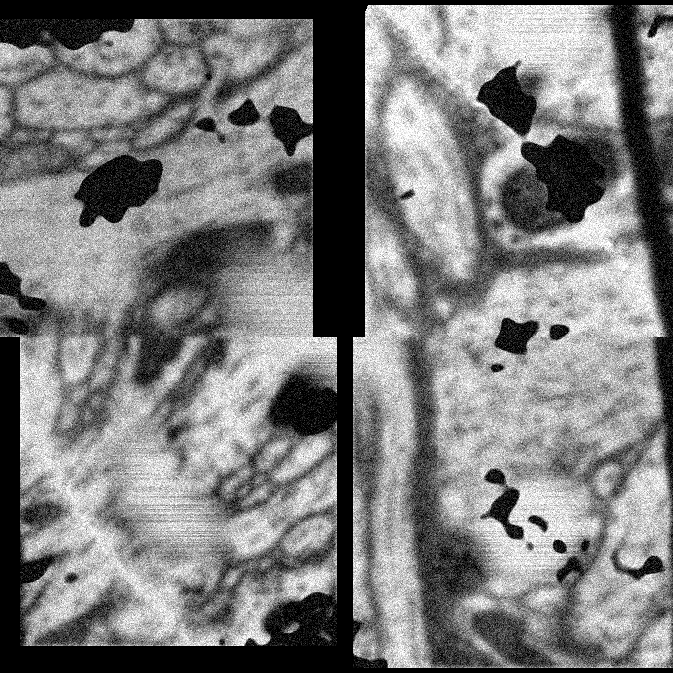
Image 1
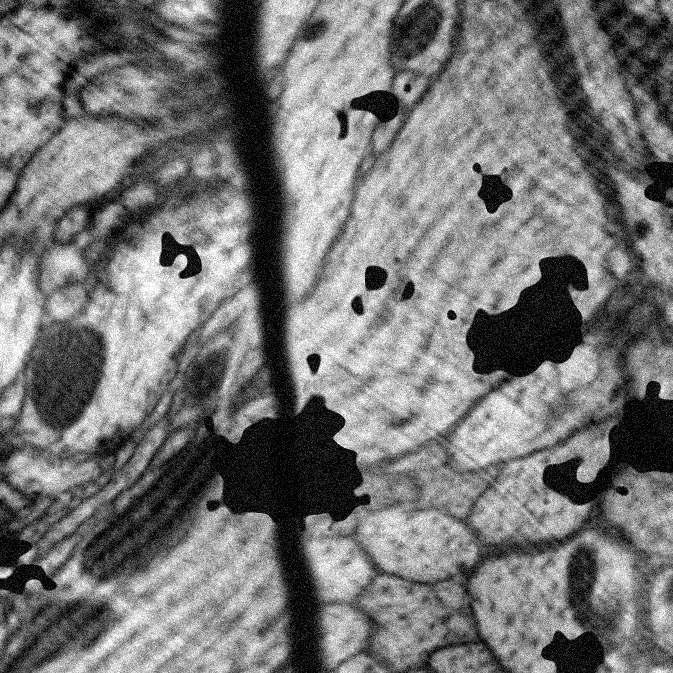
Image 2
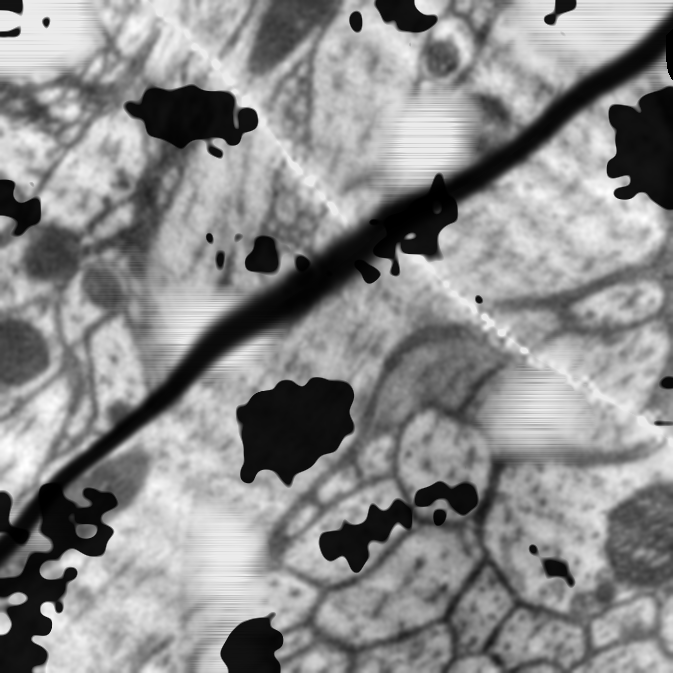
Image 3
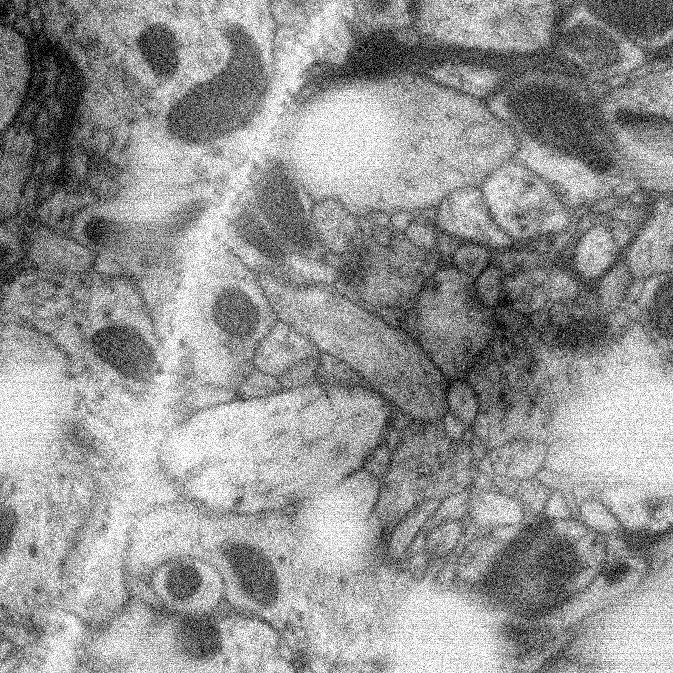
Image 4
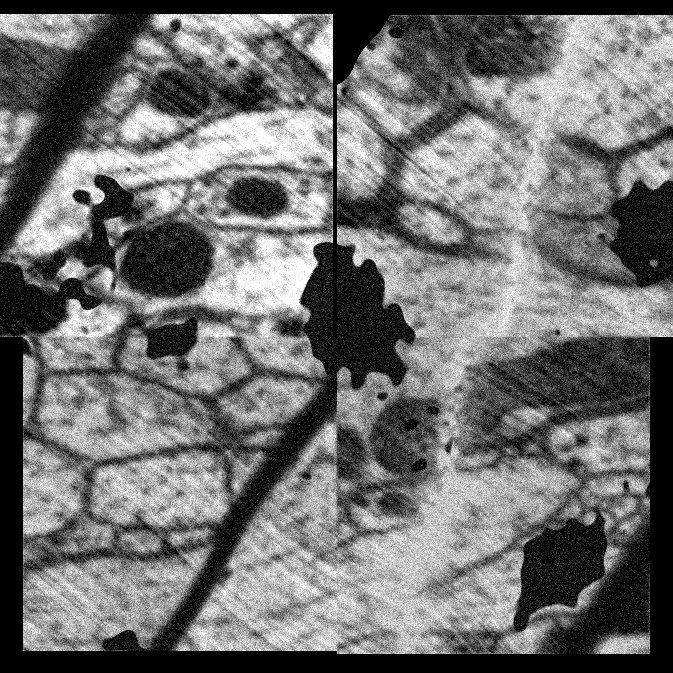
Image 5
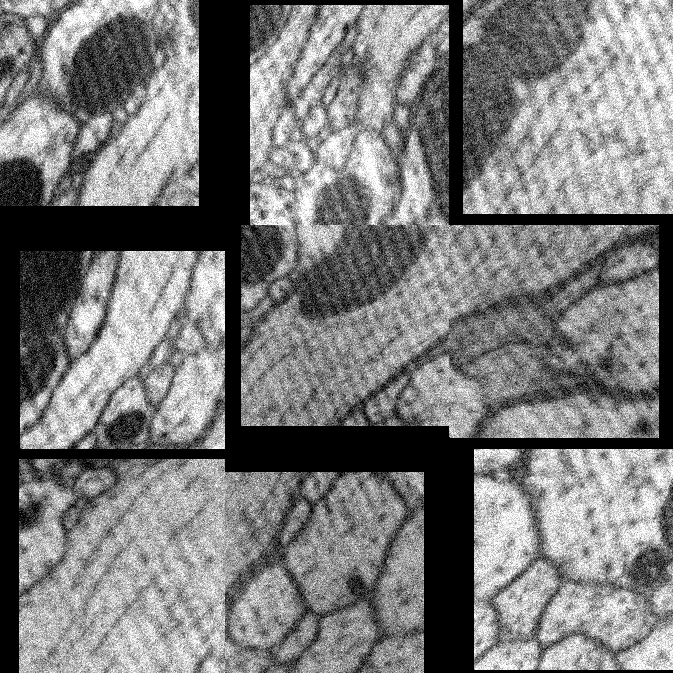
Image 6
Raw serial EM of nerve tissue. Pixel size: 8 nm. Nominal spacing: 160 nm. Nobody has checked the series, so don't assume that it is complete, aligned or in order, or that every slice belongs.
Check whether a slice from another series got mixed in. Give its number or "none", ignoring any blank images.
4

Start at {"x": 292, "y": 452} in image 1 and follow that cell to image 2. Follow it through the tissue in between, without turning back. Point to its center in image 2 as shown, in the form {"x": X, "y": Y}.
{"x": 62, "y": 263}

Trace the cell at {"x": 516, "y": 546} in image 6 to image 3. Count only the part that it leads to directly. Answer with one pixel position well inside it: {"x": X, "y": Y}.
{"x": 422, "y": 582}

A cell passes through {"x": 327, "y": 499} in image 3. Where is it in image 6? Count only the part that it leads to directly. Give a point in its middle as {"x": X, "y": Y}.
{"x": 318, "y": 485}

